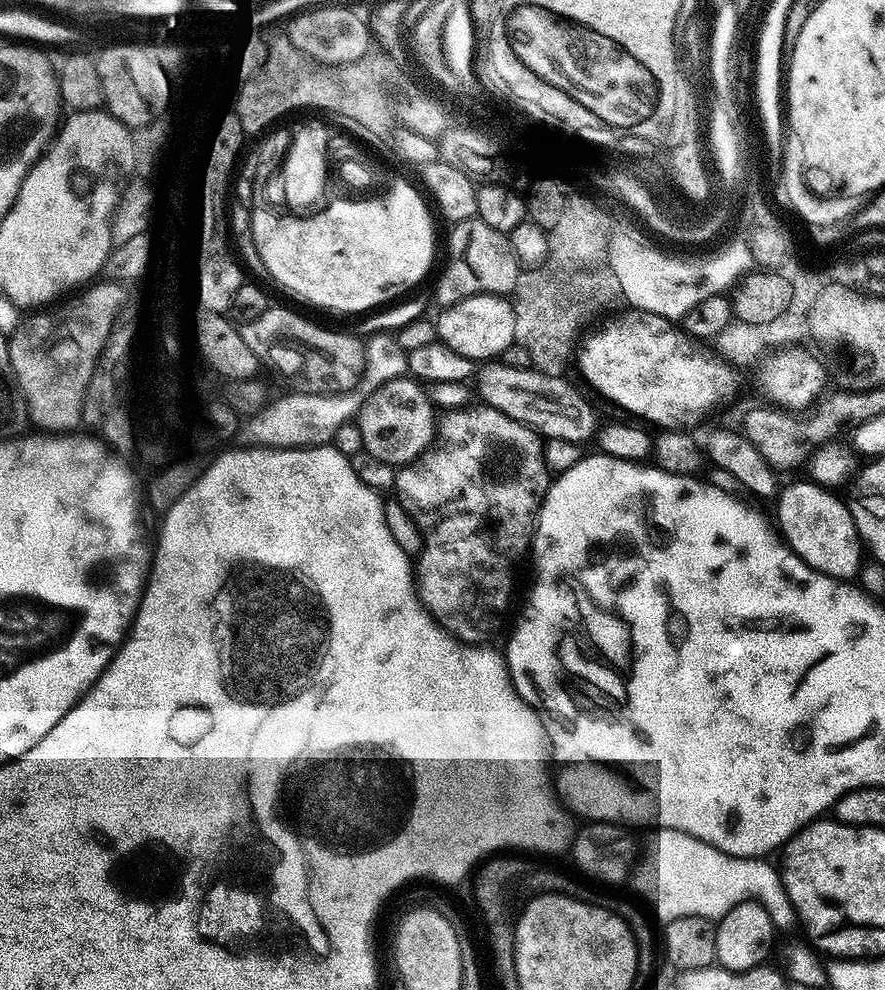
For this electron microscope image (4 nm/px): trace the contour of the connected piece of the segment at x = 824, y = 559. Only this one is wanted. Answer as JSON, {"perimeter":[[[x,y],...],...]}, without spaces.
{"perimeter":[[[808,478],[796,480],[785,488],[783,485],[774,500],[775,523],[784,543],[791,548],[794,555],[802,558],[802,562],[822,574],[833,576],[835,580],[848,582],[859,577],[862,567],[862,541],[847,503],[841,497],[839,500],[835,494],[835,491],[813,483]]]}

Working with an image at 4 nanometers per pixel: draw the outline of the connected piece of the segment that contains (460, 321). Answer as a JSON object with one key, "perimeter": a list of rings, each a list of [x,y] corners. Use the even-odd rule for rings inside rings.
{"perimeter":[[[467,296],[465,300],[447,305],[440,317],[435,317],[439,343],[474,362],[488,362],[500,358],[515,338],[515,310],[513,301],[503,296]]]}

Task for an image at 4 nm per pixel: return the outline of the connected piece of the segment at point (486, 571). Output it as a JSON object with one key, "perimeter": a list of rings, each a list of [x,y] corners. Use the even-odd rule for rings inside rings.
{"perimeter":[[[470,406],[466,409],[452,410],[443,417],[442,423],[438,428],[438,443],[434,450],[429,450],[420,456],[419,459],[405,464],[396,473],[396,487],[394,489],[395,499],[399,500],[400,505],[412,516],[412,520],[420,527],[420,537],[424,539],[422,551],[414,560],[414,587],[416,595],[420,597],[420,602],[426,609],[429,616],[436,621],[439,627],[443,628],[449,636],[456,637],[457,640],[479,645],[492,631],[499,622],[499,612],[504,612],[508,608],[508,603],[512,600],[512,571],[516,568],[516,563],[520,560],[520,555],[529,551],[534,525],[536,523],[536,513],[538,505],[544,500],[548,492],[550,483],[550,473],[544,465],[543,445],[541,437],[522,422],[514,422],[506,414],[487,406]]]}

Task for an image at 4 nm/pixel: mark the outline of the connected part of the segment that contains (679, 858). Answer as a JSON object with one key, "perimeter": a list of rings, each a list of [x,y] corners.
{"perimeter":[[[659,829],[655,833],[656,849],[652,852],[652,900],[656,903],[656,916],[660,922],[667,922],[674,918],[687,916],[705,916],[708,920],[716,922],[720,917],[734,910],[744,900],[757,900],[761,906],[772,916],[772,925],[777,930],[797,927],[798,917],[796,908],[784,889],[775,863],[754,856],[727,856],[722,850],[702,842],[698,838],[690,838],[690,834],[682,834],[682,830]]]}

